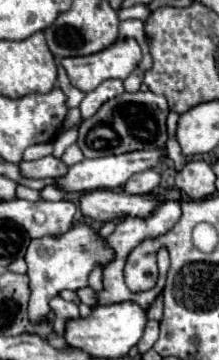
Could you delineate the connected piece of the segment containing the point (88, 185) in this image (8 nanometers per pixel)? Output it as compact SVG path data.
M151 149L151 151L133 151L133 153L101 157L101 159L83 159L81 163L71 165L65 175L55 179L55 183L45 185L39 191L39 195L45 201L61 201L61 199L67 199L73 193L87 193L87 191L95 191L95 189L119 189L119 187L125 185L125 181L131 175L155 167L155 163L159 159L161 159L161 151L157 151L157 149Z

